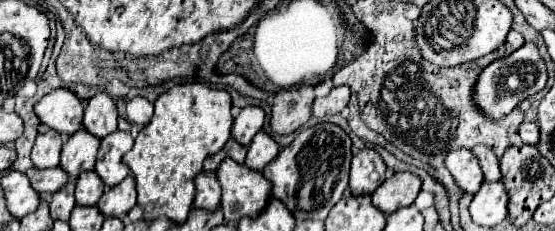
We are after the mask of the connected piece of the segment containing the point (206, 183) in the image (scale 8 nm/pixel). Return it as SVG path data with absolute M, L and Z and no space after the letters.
M199 173L195 179L195 209L205 209L205 211L215 211L219 209L219 199L221 199L221 187L215 177L215 173Z

